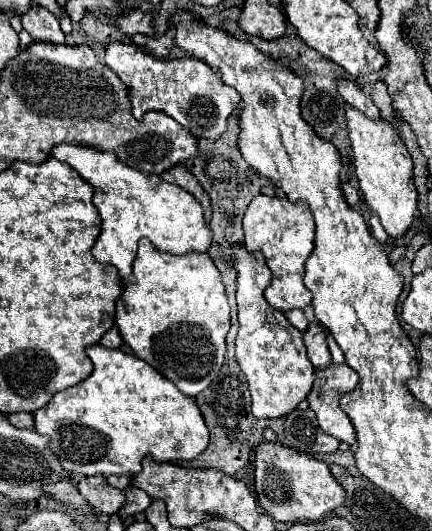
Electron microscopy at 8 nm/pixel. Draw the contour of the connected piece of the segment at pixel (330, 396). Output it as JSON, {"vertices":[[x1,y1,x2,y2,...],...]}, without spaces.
{"vertices":[[346,363,330,365,314,371,314,385,308,393,308,405,316,413,318,423,324,433,336,437,338,441,346,441,356,445,356,433,348,419,348,415,340,409,338,399,342,393,356,387,358,373,354,373]]}

